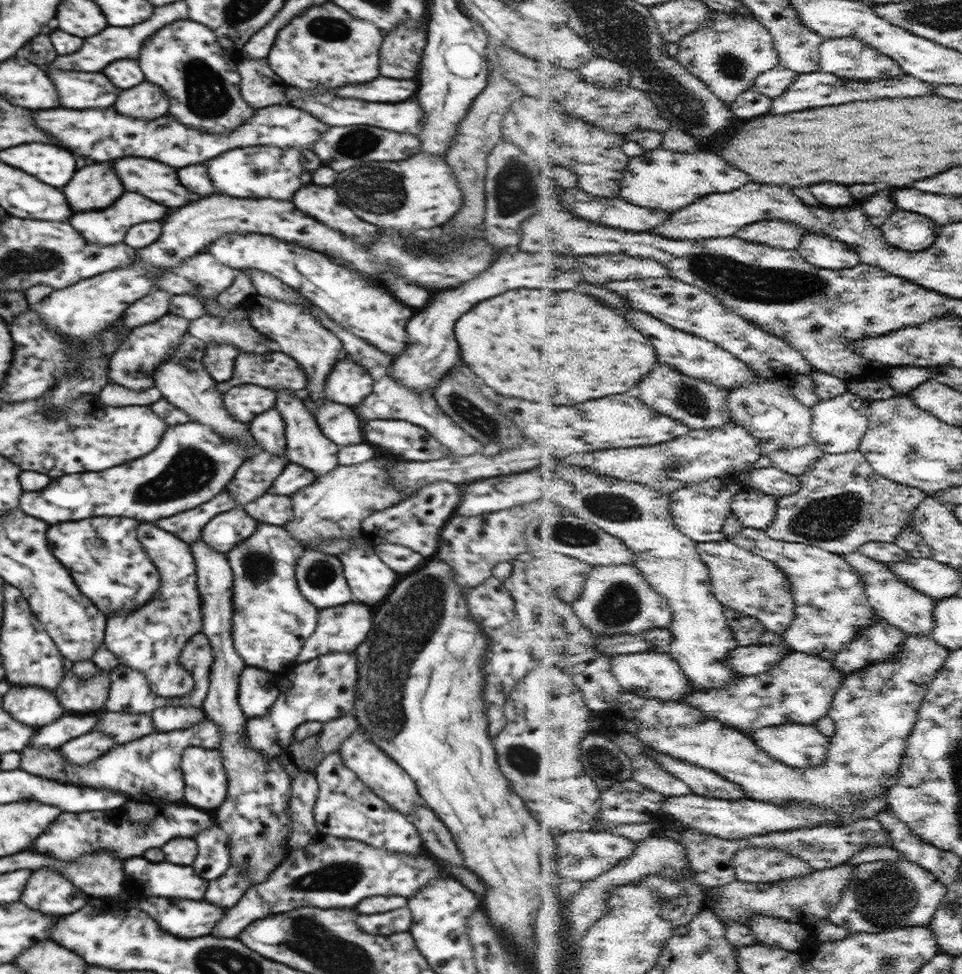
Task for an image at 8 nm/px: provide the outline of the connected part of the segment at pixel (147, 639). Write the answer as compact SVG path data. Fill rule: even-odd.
M152 523L139 524L138 540L161 576L159 592L140 608L108 614L103 644L116 655L118 664L143 672L156 695L173 699L187 695L194 688L194 679L179 663L179 656L184 645L203 627L195 558L190 545L171 532Z

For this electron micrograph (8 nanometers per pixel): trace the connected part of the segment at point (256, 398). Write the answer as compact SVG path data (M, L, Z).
M241 384L229 388L222 397L225 407L242 424L250 424L255 416L275 406L277 393L257 384Z

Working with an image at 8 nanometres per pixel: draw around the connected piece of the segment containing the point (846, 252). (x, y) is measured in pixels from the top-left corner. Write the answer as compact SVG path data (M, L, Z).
M809 232L803 238L799 251L812 261L812 264L822 268L842 270L863 263L863 257L855 248L826 233Z

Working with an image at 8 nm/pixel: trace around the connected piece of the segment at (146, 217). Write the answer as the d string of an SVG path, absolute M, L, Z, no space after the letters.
M124 192L116 204L104 208L104 210L94 210L88 212L73 213L72 220L69 220L70 224L87 240L87 243L94 243L99 245L117 245L122 243L125 239L125 234L128 229L135 224L142 222L154 222L162 221L160 218L164 218L168 214L168 208L162 206L162 204L156 204L136 192Z

